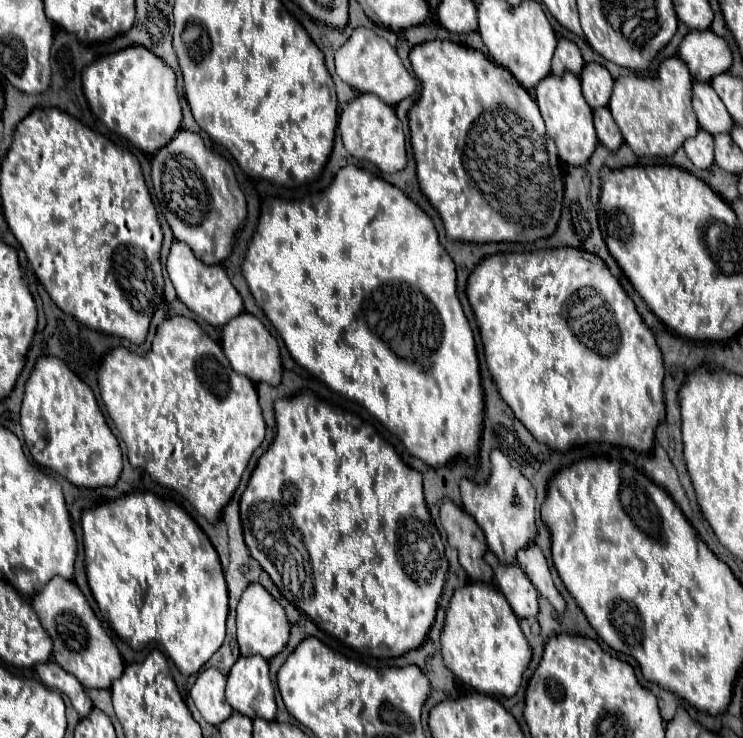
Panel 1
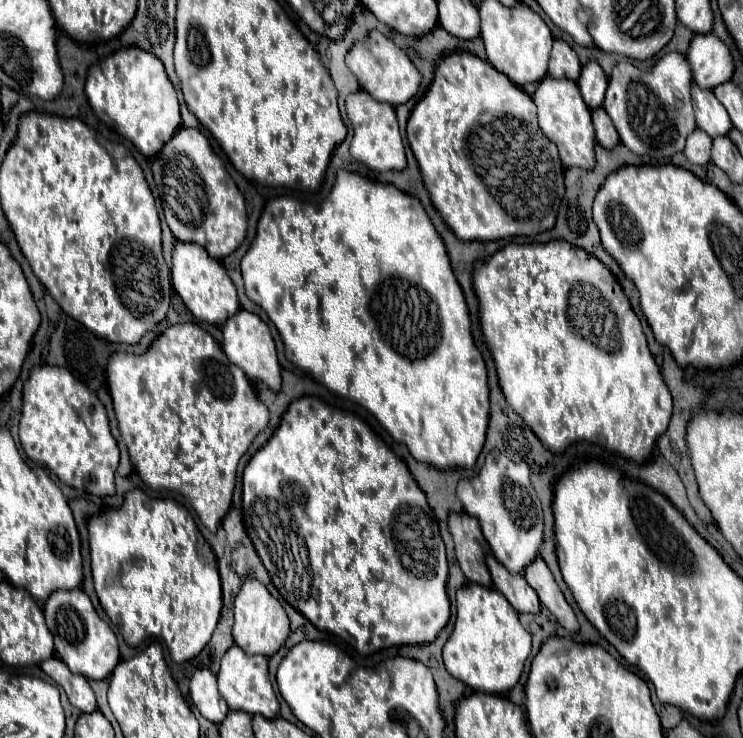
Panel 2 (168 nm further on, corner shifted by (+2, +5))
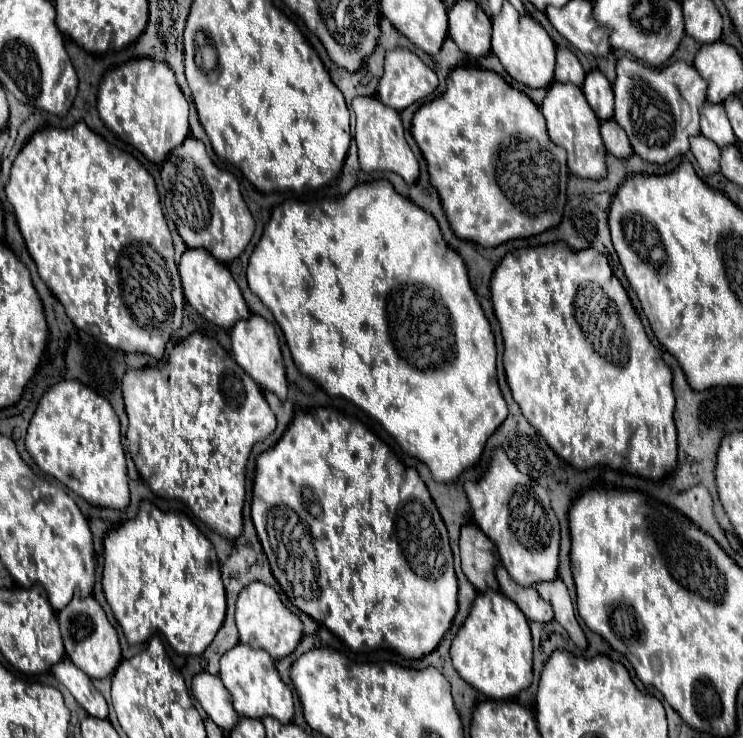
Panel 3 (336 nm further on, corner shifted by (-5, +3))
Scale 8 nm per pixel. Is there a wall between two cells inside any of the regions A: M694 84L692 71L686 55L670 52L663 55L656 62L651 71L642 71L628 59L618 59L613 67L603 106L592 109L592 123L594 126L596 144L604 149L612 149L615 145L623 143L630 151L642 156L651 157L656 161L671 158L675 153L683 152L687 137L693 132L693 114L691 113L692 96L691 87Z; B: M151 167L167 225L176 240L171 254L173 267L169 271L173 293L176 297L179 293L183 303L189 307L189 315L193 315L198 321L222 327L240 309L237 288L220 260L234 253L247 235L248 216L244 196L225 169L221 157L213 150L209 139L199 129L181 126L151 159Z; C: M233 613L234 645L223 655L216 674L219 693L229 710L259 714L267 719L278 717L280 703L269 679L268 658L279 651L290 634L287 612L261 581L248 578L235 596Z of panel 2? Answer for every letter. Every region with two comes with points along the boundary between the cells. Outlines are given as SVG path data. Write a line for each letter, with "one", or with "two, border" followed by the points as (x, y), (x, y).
A: two, border (603, 106), (616, 129), (620, 141)
B: two, border (176, 241), (196, 242), (210, 256), (219, 260)
C: two, border (234, 645), (240, 646), (248, 653), (265, 654), (268, 657)

